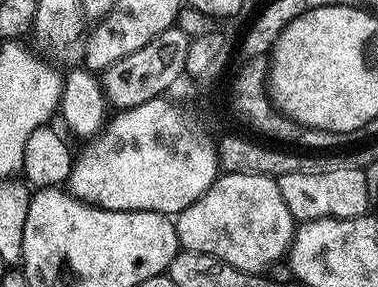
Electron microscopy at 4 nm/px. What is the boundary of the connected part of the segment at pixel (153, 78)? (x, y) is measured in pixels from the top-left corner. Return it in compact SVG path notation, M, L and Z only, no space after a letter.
M173 27L162 31L142 51L134 51L134 55L126 55L126 59L120 59L102 74L104 96L109 106L117 105L117 110L123 111L130 107L138 107L138 103L146 103L155 97L163 97L169 91L168 88L184 77L186 67L186 55L190 51L190 38L186 31L179 27Z

